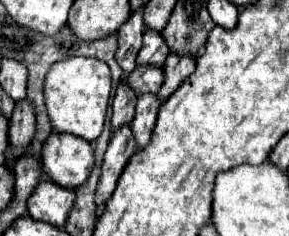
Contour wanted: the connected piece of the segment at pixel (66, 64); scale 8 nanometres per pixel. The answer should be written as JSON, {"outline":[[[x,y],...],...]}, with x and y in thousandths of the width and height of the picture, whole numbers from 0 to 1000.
{"outline":[[[242,242],[187,267],[152,343],[152,411],[180,538],[194,555],[270,572],[298,597],[339,589],[374,496],[381,377],[388,377],[381,284],[346,250]]]}

